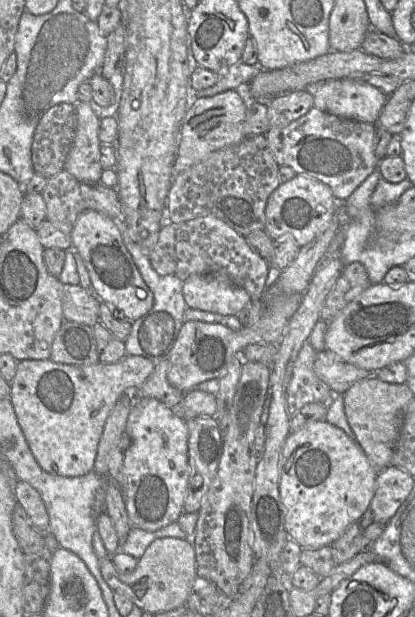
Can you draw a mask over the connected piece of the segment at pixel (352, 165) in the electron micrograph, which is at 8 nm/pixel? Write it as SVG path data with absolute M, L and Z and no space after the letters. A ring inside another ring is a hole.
M313 106L288 126L270 128L265 136L279 166L289 166L297 175L309 176L324 183L340 203L378 169L380 159L374 152L376 129L375 124L340 118Z

